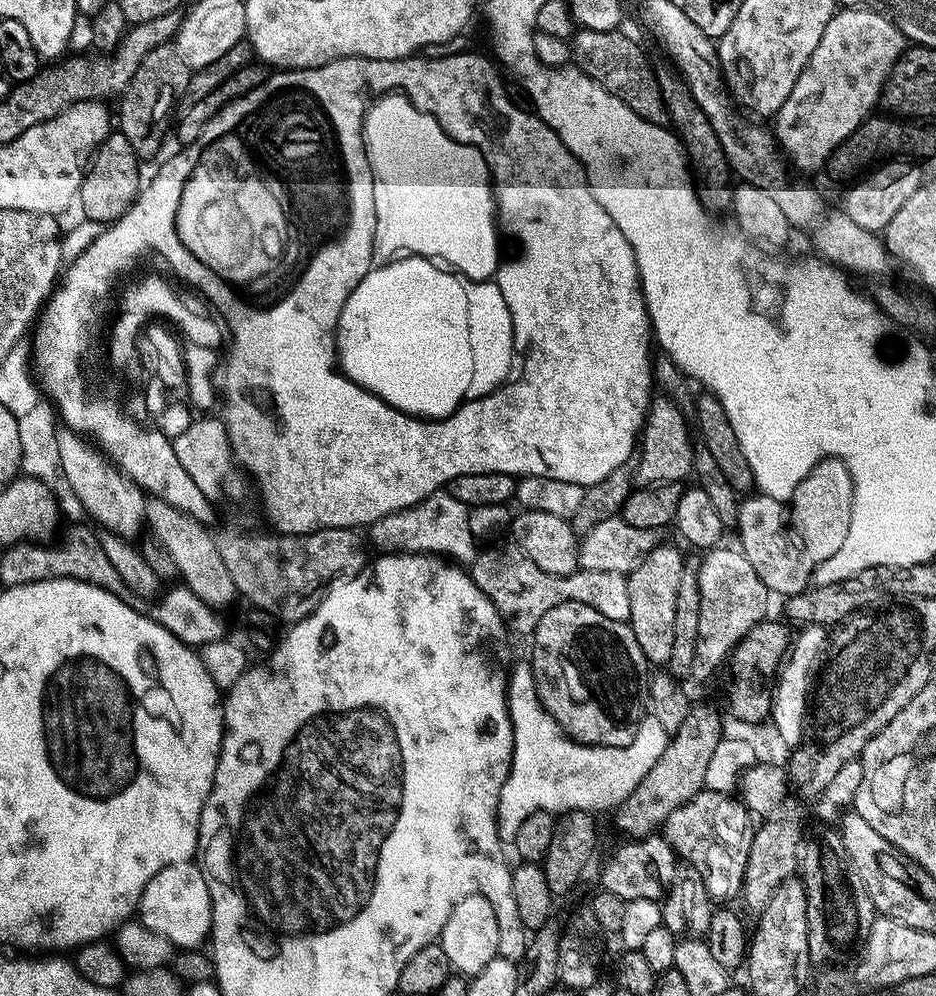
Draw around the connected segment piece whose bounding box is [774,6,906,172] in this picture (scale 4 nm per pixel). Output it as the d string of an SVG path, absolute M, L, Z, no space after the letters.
M867 6L841 9L832 16L822 32L822 39L815 47L810 62L803 68L794 89L790 90L790 96L774 117L777 143L794 168L796 166L804 172L812 172L825 167L833 150L873 111L872 106L881 99L883 87L893 65L903 56L905 50L906 41L901 30L885 13L877 9Z

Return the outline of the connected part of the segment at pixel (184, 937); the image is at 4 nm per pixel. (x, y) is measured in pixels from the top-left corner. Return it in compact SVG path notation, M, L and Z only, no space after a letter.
M192 860L174 862L158 870L158 874L146 882L146 890L140 899L138 919L150 930L166 937L177 949L199 949L203 945L200 943L203 940L205 943L212 934L212 899L199 863Z

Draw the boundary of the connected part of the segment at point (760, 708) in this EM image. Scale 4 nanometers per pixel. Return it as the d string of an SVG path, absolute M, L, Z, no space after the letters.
M771 618L759 620L741 638L740 643L732 649L730 655L730 664L732 662L732 685L728 688L728 704L732 707L730 708L731 715L737 716L738 719L746 723L759 724L769 715L772 707L772 697L768 694L760 696L759 690L756 689L756 675L761 672L762 675L770 675L769 677L771 677L777 671L782 657L789 651L790 632L788 636L787 628L789 625L787 623L784 624L779 624L778 621L771 620Z

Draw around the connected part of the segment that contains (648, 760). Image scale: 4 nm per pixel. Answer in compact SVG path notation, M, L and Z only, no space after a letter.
M528 662L511 665L508 677L508 713L514 734L512 765L500 791L498 810L496 811L498 834L501 841L504 842L512 842L515 835L518 834L518 828L522 822L525 822L526 818L536 811L553 814L582 811L598 814L606 808L615 810L638 786L638 782L642 782L642 778L646 778L646 774L650 774L650 770L654 770L654 762L658 762L658 758L662 758L670 739L670 733L664 729L663 722L656 715L648 714L640 721L638 730L629 744L606 746L578 743L560 729L560 723L542 706L534 682L532 666Z

